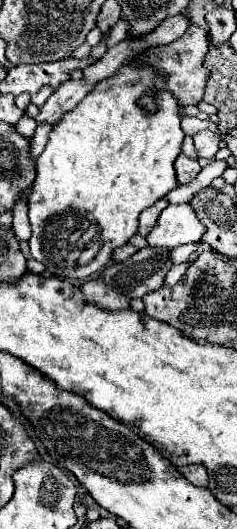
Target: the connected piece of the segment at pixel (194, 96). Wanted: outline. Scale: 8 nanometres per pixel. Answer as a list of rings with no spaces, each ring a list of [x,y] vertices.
[[[191,22],[181,38],[177,38],[171,44],[148,50],[138,64],[153,66],[161,76],[165,76],[165,86],[177,98],[179,106],[189,106],[189,104],[199,104],[203,100],[205,84],[209,78],[209,70],[203,66],[205,54],[207,54],[207,32]]]

